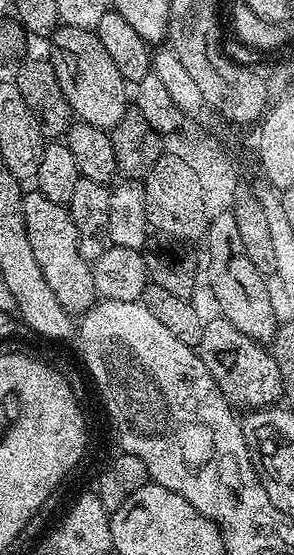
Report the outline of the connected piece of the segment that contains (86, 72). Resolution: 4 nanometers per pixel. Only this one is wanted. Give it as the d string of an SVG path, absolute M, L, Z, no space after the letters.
M61 24L52 31L51 42L50 61L73 115L94 128L111 132L130 112L130 86L106 48L102 48L102 40L91 30Z

